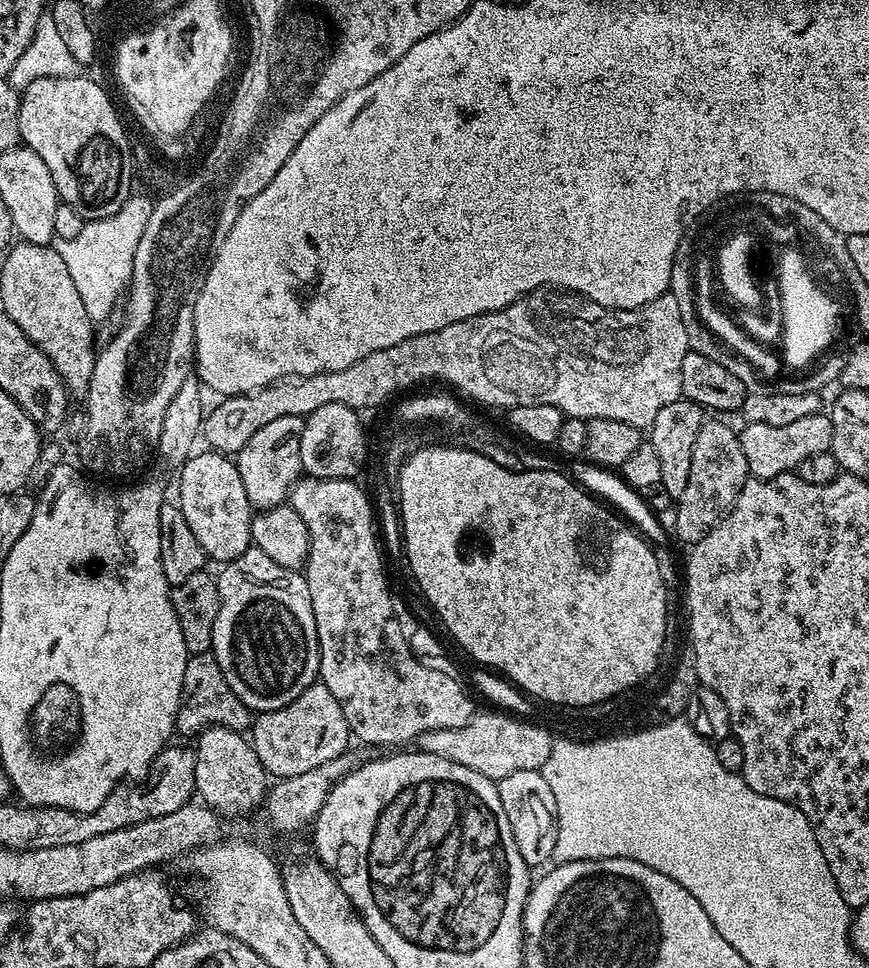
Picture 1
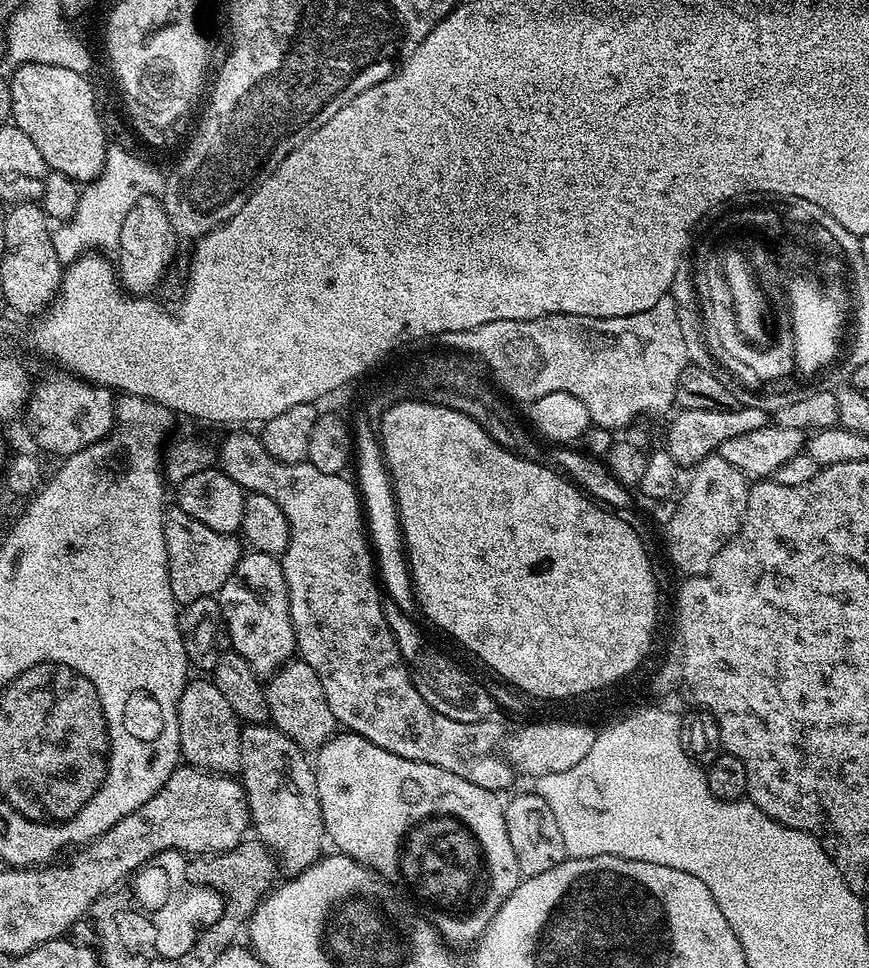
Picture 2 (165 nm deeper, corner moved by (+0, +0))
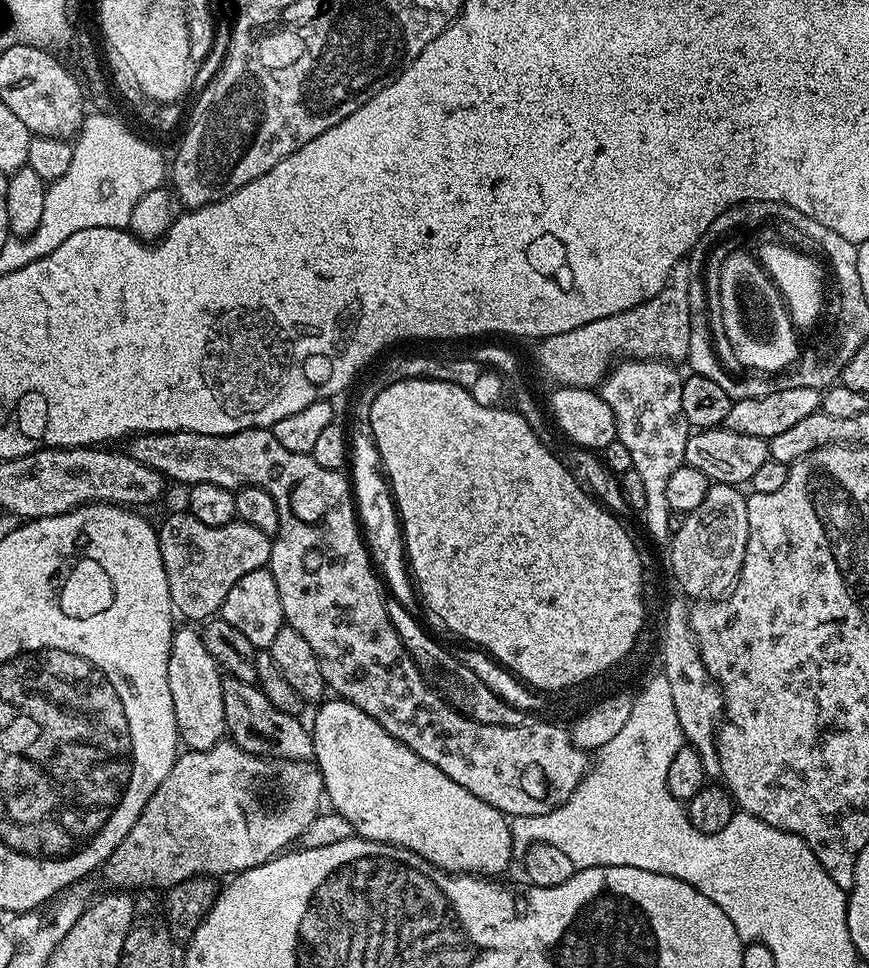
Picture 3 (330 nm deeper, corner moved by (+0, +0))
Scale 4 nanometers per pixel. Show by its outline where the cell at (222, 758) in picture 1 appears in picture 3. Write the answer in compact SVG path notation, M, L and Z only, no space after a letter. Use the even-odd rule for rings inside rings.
M177 627L170 642L170 662L168 677L170 678L170 698L174 698L174 718L179 743L188 750L210 750L221 743L226 736L226 710L222 710L222 669L212 655L206 650L203 635L196 632L195 627Z

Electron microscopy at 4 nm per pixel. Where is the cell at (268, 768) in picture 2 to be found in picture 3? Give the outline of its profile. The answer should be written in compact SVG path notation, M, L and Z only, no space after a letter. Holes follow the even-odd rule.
M231 674L222 679L222 710L226 710L226 732L242 750L256 756L281 760L313 759L312 734L303 719L282 714L270 702L270 698L256 684L242 682Z

